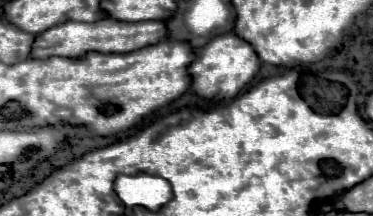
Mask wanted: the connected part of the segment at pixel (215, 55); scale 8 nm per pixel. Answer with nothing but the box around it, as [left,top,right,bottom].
[190,33,262,101]

